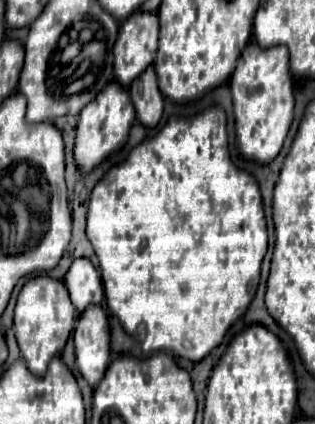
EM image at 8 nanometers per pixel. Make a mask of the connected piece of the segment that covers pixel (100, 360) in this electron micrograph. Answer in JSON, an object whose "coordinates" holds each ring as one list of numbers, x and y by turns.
{"coordinates":[[89,305,77,319,75,355,81,375,95,387,111,361,109,317,101,305]]}

